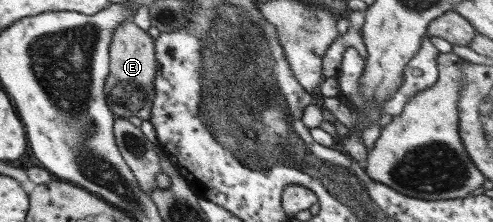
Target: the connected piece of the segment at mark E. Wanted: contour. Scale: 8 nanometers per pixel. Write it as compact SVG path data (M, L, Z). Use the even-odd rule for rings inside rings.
M133 20L123 21L115 30L109 47L109 74L105 81L105 98L116 117L139 117L148 121L155 98L155 75L159 70L156 61L155 39Z

